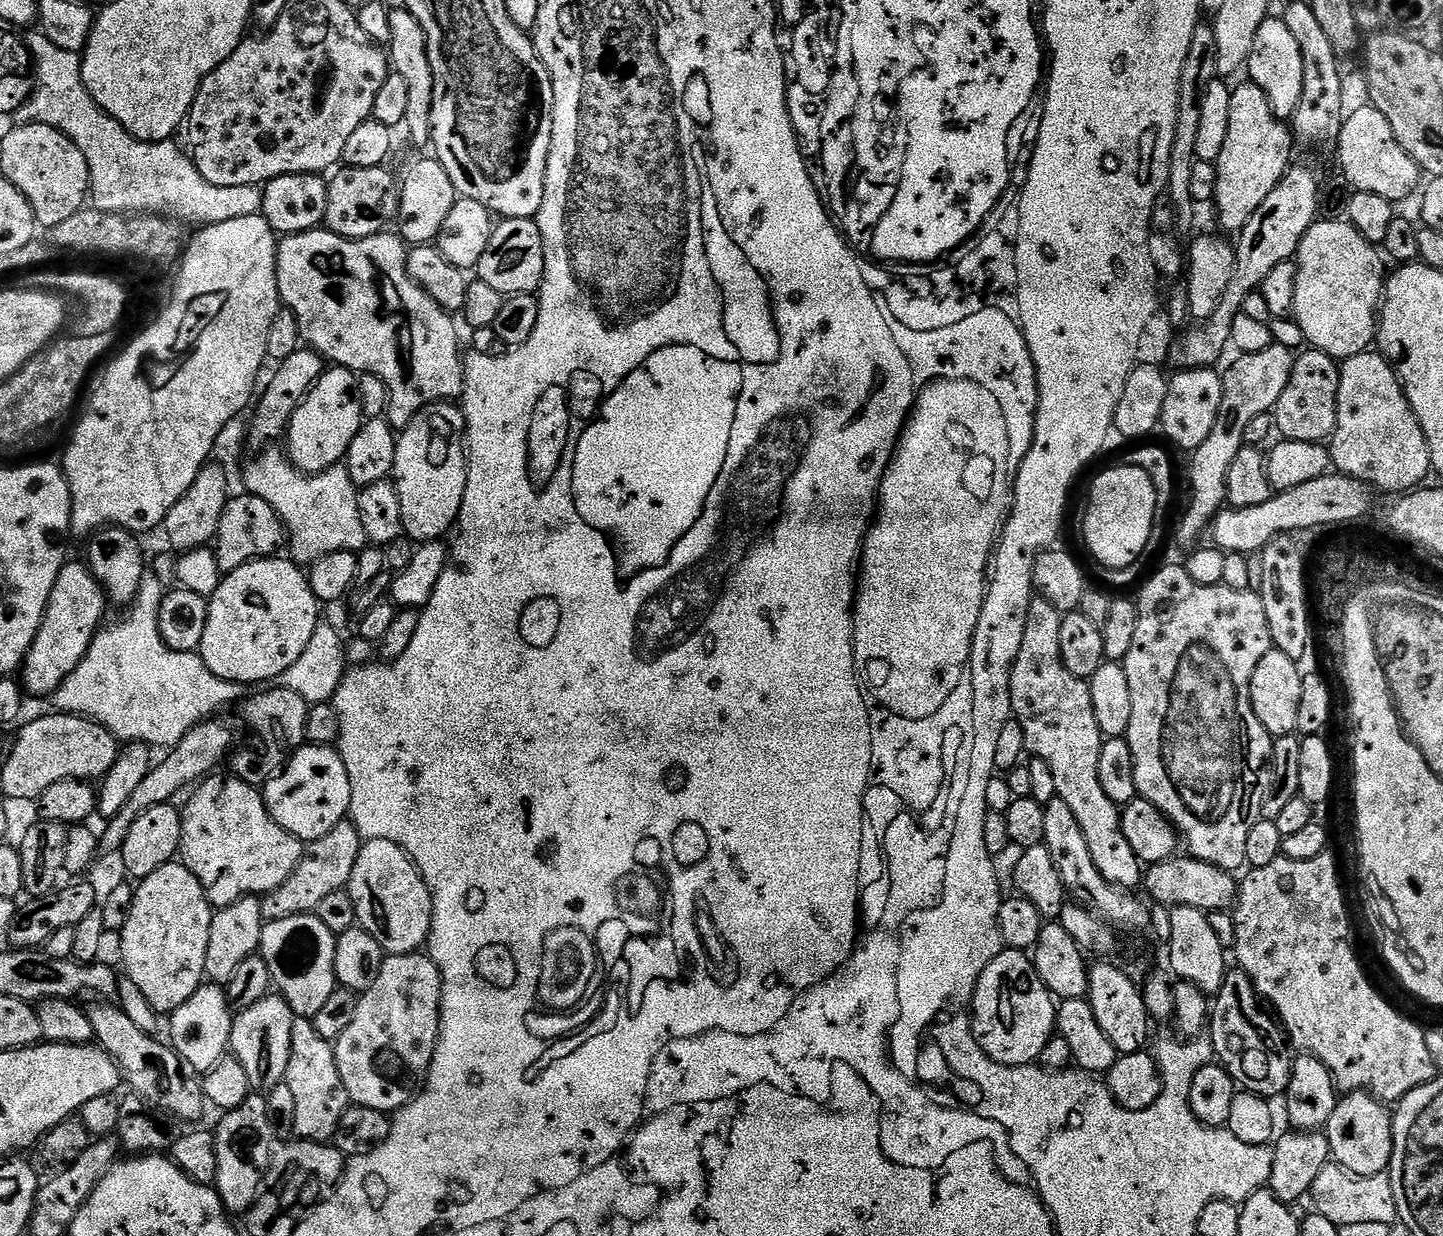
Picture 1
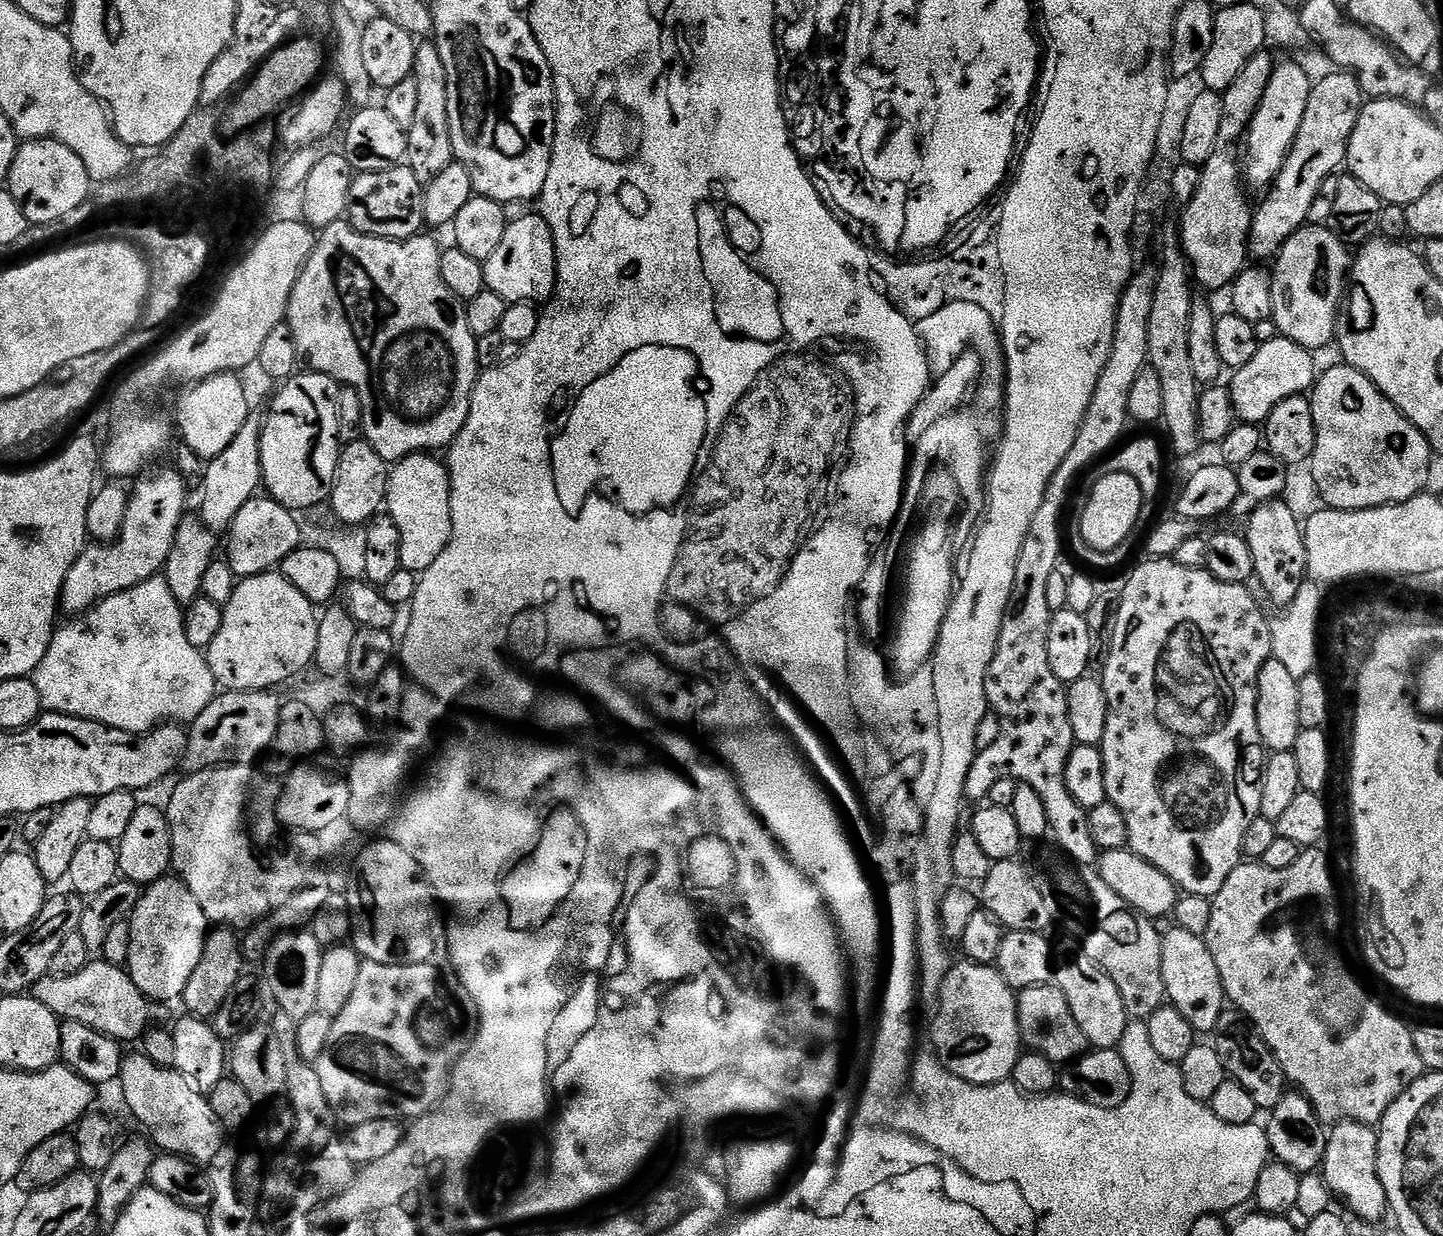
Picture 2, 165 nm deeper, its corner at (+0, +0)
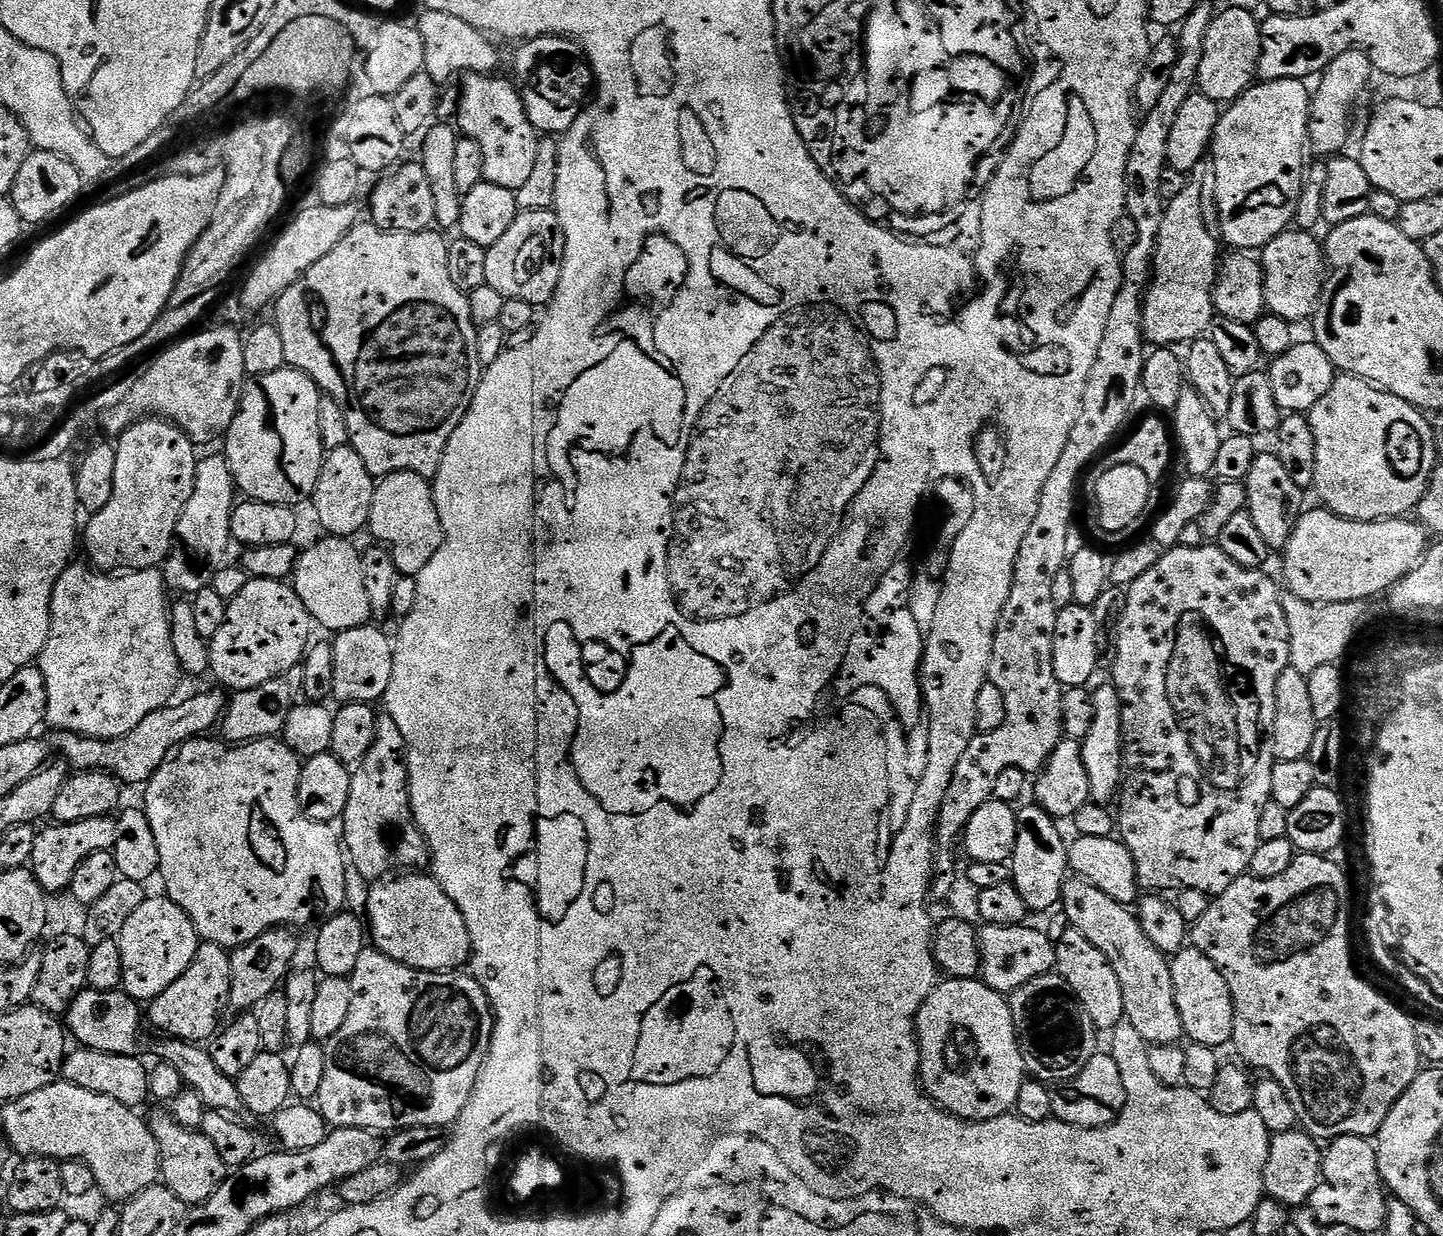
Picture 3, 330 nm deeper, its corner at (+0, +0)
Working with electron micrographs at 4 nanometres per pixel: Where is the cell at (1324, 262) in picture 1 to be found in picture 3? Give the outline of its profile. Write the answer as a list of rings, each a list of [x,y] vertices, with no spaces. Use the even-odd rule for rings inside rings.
[[[1289,230],[1275,236],[1262,249],[1267,311],[1289,322],[1304,320],[1307,316],[1309,319],[1321,303],[1325,291],[1326,253],[1321,241],[1316,241],[1314,236],[1311,231]]]

